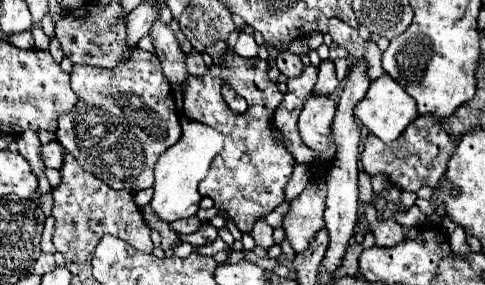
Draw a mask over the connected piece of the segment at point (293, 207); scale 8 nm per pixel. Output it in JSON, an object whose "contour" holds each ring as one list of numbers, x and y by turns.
{"contour":[[310,182,310,184,306,186,306,190,304,190,298,198,294,198,294,200,290,202,290,210,286,212,286,216,284,216,284,220,282,220,282,230,284,230,286,240,290,242,290,246,294,248,296,254,298,254,298,252,304,252,304,250,308,248,312,236,314,236,318,230,324,228,324,196,326,196,326,192,324,192,324,182,322,182,322,184]]}

